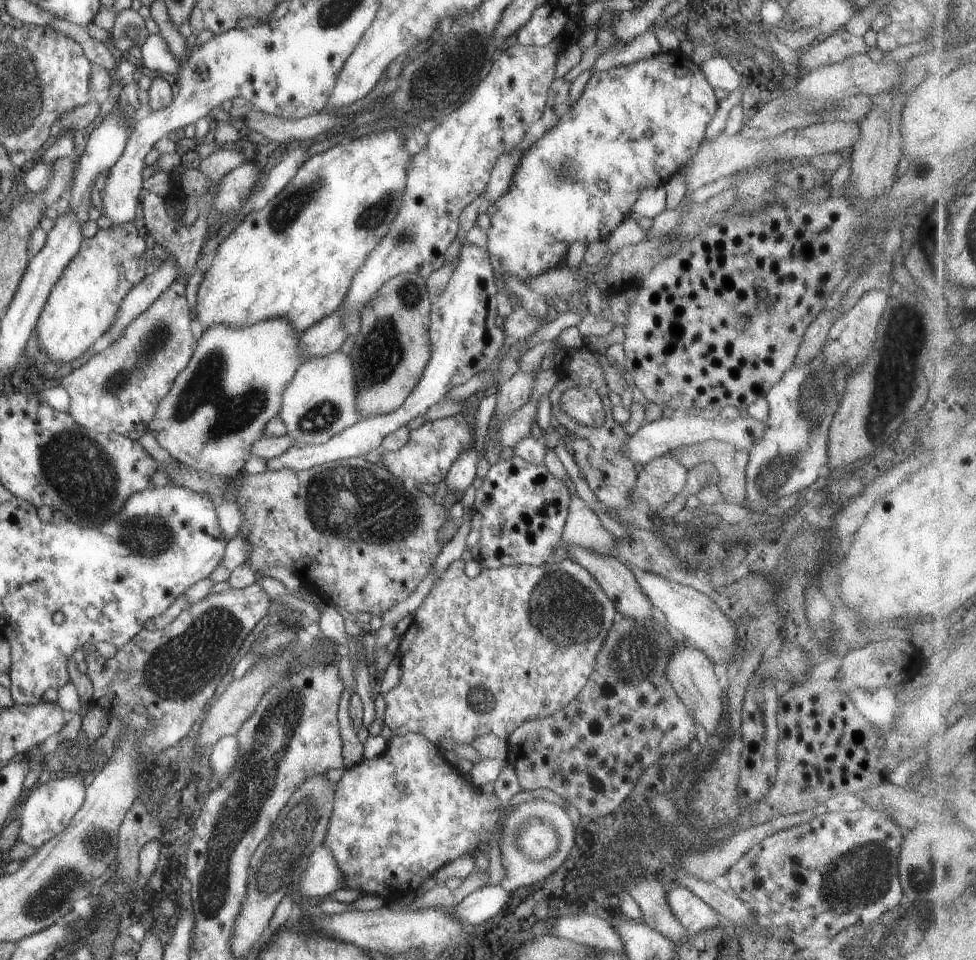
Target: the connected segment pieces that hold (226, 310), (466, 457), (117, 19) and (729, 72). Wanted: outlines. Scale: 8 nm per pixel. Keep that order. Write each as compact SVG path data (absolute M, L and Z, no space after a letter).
M389 122L387 129L382 132L375 132L375 134L357 134L353 136L350 142L347 144L335 144L331 148L327 148L325 152L319 152L311 156L306 162L302 163L302 166L296 170L295 175L283 190L279 190L263 208L257 211L249 212L237 224L233 227L233 230L219 243L213 256L211 266L205 271L203 280L199 284L197 294L195 296L194 314L197 323L201 326L202 332L209 330L209 326L231 326L231 328L245 328L245 326L253 326L255 322L261 322L261 320L273 320L273 318L285 318L289 322L289 326L297 332L302 333L307 330L309 326L317 324L319 320L329 316L331 312L335 312L337 308L343 302L343 298L346 298L347 290L353 281L353 276L357 273L357 270L361 267L361 264L365 262L365 258L369 255L369 252L377 246L377 242L381 239L381 236L387 234L387 226L395 218L397 214L397 206L399 206L399 200L401 200L401 192L405 185L405 168L409 166L409 158L411 154L405 151L403 148L403 136L397 132L394 128L395 124Z
M473 439L471 446L467 446L455 458L453 465L450 466L445 478L445 484L447 484L447 491L453 492L458 500L462 498L467 487L473 483L478 460L475 440Z
M131 8L121 10L114 17L109 38L110 42L114 43L116 50L123 53L134 43L142 47L149 36L144 26L144 19Z
M714 55L709 60L701 64L700 70L705 81L714 89L721 88L725 92L731 93L743 85L743 80L737 70L729 64L725 57Z

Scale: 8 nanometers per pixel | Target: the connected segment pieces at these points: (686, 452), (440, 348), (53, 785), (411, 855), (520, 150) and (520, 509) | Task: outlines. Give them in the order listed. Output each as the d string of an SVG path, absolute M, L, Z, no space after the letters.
M712 441L681 446L669 452L686 470L698 463L713 464L719 474L717 487L727 504L742 505L745 499L745 468L749 450Z
M473 244L463 245L459 251L459 260L447 286L437 298L433 298L429 312L429 359L419 376L417 384L405 401L395 410L379 416L362 418L351 427L335 434L325 443L317 445L298 444L287 448L279 456L265 462L266 471L282 469L299 472L313 466L321 466L337 459L362 457L371 449L380 446L381 440L401 426L423 415L433 404L440 402L453 387L467 382L495 361L498 348L503 343L504 335L495 326L496 290L493 282L489 256L484 248Z
M62 773L55 780L47 780L47 782L39 784L37 788L31 788L29 796L23 800L14 815L19 822L17 842L39 848L49 838L59 834L61 830L65 830L65 826L69 826L73 814L77 813L83 803L84 791L85 788L79 776L64 776Z
M414 733L393 735L388 740L386 750L381 756L373 759L363 759L355 767L345 769L343 776L341 776L341 779L337 782L337 786L335 786L335 791L333 791L332 812L323 842L329 848L336 862L337 869L341 872L342 878L344 879L343 887L357 889L361 892L361 895L380 897L385 903L391 904L394 900L397 900L399 895L402 897L408 892L415 893L421 883L432 877L439 868L455 861L458 857L469 854L474 858L475 851L484 845L485 851L488 852L490 840L496 831L500 833L497 841L499 842L502 837L504 820L517 805L513 806L509 802L507 804L499 803L494 793L482 794L481 788L473 786L471 782L467 783L464 776L465 774L460 772L456 766L449 764L443 758L441 750L436 744L428 742L425 738Z
M527 131L521 136L521 140L507 152L503 152L495 162L485 189L483 190L484 203L493 204L499 200L505 192L511 188L513 182L513 174L515 168L519 164L519 160L523 158L523 154L537 142L534 136L531 136Z
M518 457L498 461L490 466L482 484L475 490L472 510L475 512L469 522L469 534L465 538L465 549L471 553L471 559L481 569L494 570L511 564L541 565L550 560L555 542L559 542L569 514L572 486L561 478L555 478L543 464L529 464Z

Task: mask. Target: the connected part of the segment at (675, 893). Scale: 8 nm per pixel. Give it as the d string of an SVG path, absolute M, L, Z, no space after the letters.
M673 887L666 894L666 902L673 917L688 933L703 932L717 926L721 918L701 898L685 888Z

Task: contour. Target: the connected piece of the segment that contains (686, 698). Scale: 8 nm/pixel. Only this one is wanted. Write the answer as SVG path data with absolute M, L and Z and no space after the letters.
M686 643L673 650L665 668L667 668L667 679L671 682L681 703L694 719L694 723L703 727L705 733L713 733L718 727L718 721L723 712L720 700L723 692L719 688L719 678L713 671L715 664L699 650L693 649L690 644Z

